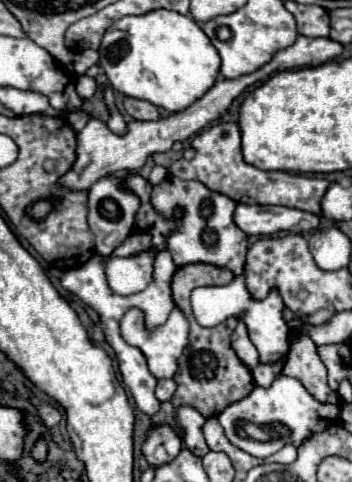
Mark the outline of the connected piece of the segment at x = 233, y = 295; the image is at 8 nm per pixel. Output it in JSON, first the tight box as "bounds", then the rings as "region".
{"bounds":[190,274,290,362],"region":[[[240,274],[240,276],[234,276],[234,280],[230,284],[224,284],[224,286],[198,286],[198,288],[194,288],[190,302],[192,302],[194,316],[198,310],[196,322],[204,328],[208,326],[208,322],[224,322],[228,316],[240,318],[248,328],[252,344],[260,352],[260,362],[282,360],[290,348],[290,332],[288,332],[288,326],[282,318],[284,304],[282,304],[280,292],[276,288],[272,288],[264,300],[254,300],[246,288],[244,274]]]}

